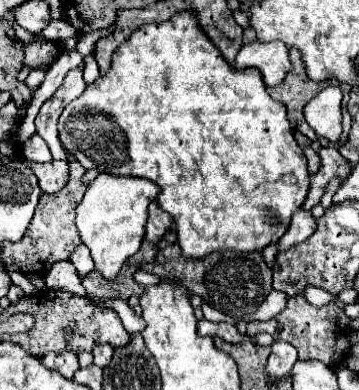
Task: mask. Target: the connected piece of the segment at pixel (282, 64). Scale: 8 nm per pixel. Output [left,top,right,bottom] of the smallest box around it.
[235,42,291,86]

